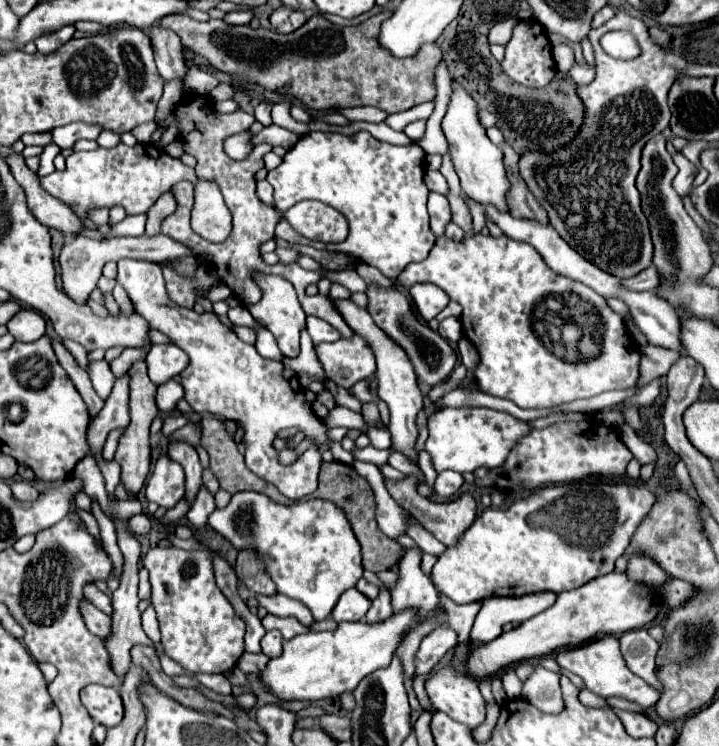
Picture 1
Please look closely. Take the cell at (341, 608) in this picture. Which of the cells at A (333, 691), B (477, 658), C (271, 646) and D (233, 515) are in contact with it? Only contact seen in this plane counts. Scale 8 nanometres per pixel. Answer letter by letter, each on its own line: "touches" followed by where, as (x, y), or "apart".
A: touches (350, 621)
B: apart
C: apart
D: touches (339, 598)

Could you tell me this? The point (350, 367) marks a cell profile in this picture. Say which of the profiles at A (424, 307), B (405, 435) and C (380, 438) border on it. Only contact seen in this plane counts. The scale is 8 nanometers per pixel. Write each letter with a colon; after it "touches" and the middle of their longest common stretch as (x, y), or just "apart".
A: apart
B: touches (371, 351)
C: apart

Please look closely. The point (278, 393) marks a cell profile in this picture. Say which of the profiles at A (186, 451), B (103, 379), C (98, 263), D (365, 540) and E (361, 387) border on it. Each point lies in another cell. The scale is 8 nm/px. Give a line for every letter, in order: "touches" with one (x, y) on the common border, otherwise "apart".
A: apart
B: apart
C: touches (138, 259)
D: touches (316, 481)
E: apart

